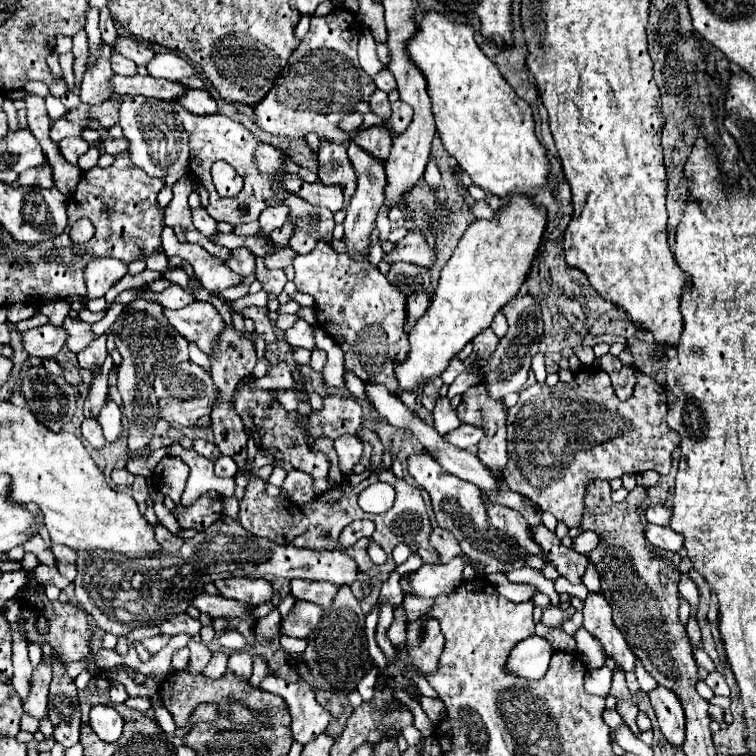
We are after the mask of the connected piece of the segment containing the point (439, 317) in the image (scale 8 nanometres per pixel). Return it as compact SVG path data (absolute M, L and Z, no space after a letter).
M515 196L509 202L505 202L503 210L493 218L493 220L475 220L463 238L459 240L453 256L441 270L439 284L431 296L431 306L423 314L423 318L411 328L409 338L411 338L411 350L409 356L403 362L395 362L395 376L399 380L401 390L421 390L423 384L435 376L441 376L443 370L449 366L449 362L485 328L491 326L495 314L519 292L523 286L531 262L537 254L539 242L545 232L545 210L533 206L527 198Z

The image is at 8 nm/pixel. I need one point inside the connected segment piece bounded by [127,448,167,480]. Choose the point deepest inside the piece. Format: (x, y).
(144, 465)

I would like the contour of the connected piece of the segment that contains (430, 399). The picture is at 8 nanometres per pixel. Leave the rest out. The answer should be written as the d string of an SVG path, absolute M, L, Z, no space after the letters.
M441 378L431 380L431 384L425 384L425 388L423 388L423 392L421 392L421 404L423 404L427 410L433 410L433 408L435 408L435 400L439 398L441 386L443 386L443 380L441 380Z

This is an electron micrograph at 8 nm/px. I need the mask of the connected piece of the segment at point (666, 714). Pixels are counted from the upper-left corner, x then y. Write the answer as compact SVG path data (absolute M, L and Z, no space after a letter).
M657 686L649 692L649 700L651 700L659 728L665 734L665 738L671 744L681 746L683 744L685 716L683 716L683 706L679 704L679 698L675 696L675 692L671 692L669 688Z

